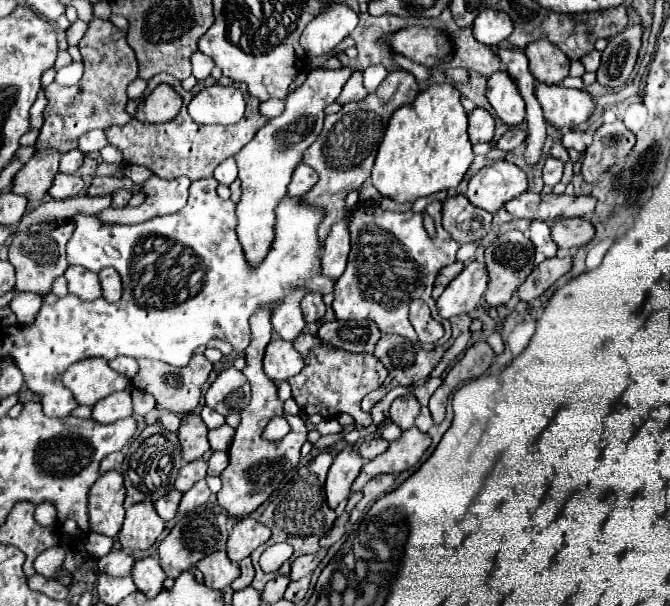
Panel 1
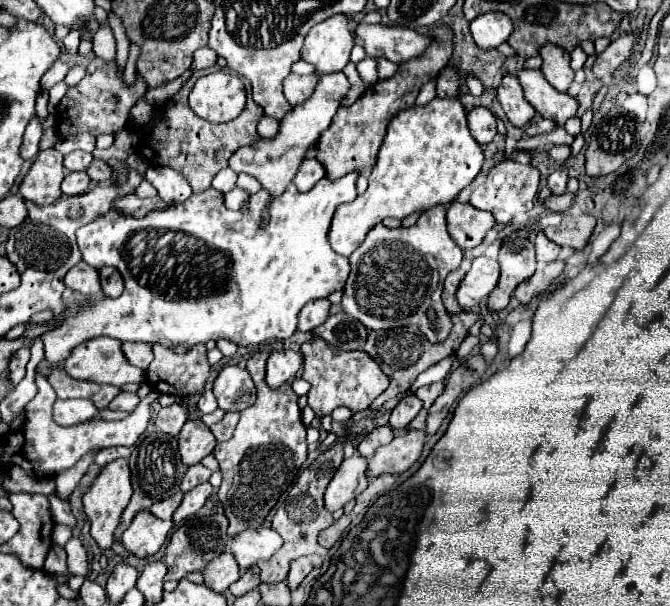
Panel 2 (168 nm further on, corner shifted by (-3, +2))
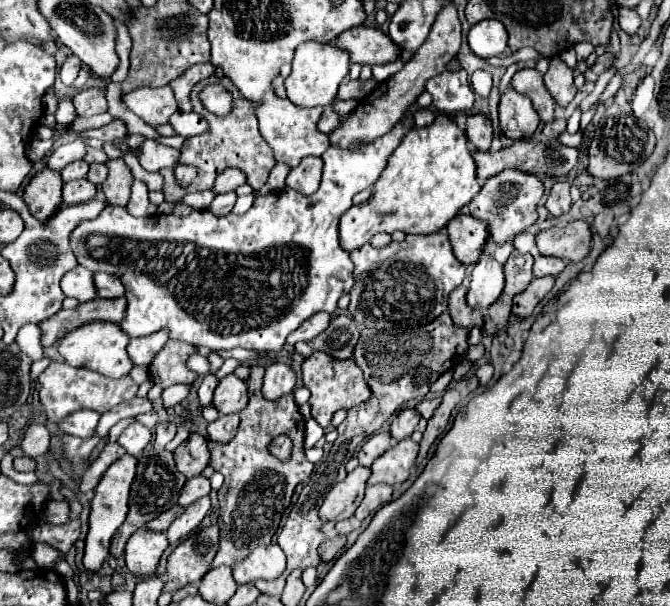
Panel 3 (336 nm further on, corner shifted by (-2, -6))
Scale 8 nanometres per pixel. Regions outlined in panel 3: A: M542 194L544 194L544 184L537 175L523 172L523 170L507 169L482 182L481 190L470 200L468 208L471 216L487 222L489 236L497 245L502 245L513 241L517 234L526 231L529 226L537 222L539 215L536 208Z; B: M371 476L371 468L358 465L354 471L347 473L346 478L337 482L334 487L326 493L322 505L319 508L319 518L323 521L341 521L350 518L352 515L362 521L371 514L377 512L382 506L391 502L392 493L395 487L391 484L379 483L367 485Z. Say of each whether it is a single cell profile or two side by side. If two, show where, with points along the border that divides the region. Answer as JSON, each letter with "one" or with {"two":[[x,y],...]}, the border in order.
{"A":"one","B":{"two":[[367,485],[364,488],[363,498],[357,505],[353,515]]}}

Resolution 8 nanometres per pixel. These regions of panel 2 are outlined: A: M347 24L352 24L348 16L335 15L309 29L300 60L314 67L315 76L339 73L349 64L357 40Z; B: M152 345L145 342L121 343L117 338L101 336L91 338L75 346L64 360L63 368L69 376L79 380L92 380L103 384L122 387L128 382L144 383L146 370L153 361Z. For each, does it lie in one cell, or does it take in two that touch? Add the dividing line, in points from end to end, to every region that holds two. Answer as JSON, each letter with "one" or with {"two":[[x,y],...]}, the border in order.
{"A":"one","B":{"two":[[122,343],[121,349],[125,358],[143,373]]}}

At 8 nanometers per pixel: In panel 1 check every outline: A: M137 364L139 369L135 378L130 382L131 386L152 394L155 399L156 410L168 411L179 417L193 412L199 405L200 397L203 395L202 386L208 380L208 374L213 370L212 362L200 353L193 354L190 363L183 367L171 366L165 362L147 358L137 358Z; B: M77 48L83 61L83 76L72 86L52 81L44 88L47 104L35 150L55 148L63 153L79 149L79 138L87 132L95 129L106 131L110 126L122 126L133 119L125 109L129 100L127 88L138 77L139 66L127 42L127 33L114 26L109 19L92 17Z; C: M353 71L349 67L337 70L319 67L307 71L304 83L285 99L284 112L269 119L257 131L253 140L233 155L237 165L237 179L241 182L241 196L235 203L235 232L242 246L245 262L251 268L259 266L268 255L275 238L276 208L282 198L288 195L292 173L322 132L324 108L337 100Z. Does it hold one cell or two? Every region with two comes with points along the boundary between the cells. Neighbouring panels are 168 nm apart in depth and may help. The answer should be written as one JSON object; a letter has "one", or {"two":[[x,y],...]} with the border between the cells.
{"A":"one","B":"one","C":"one"}

